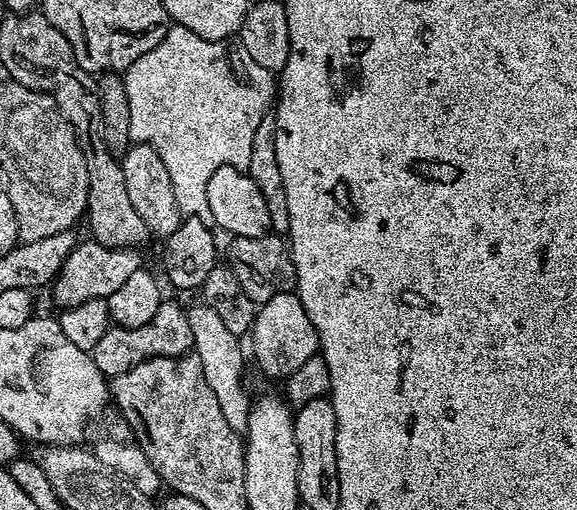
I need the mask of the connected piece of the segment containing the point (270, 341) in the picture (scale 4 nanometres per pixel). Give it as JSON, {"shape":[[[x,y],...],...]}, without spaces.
{"shape":[[[292,291],[274,295],[257,308],[256,318],[250,330],[251,337],[251,360],[252,357],[256,360],[257,367],[266,376],[277,379],[283,379],[298,371],[298,367],[302,367],[306,359],[317,356],[320,347],[318,333],[314,331],[314,323],[310,323],[310,315],[306,315],[306,307],[302,307],[299,296]]]}

